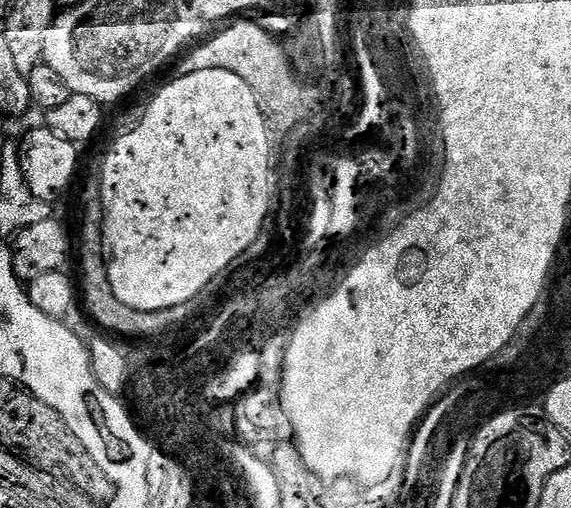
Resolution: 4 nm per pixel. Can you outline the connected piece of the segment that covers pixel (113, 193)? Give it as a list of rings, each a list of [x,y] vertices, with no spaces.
[[[206,69],[202,73],[181,75],[173,78],[173,80],[173,83],[166,84],[165,87],[149,101],[148,108],[145,109],[144,116],[140,119],[140,124],[138,124],[133,131],[126,132],[125,135],[109,149],[108,156],[104,159],[104,168],[100,171],[100,191],[98,191],[98,198],[104,204],[104,246],[106,248],[110,285],[114,289],[114,297],[118,297],[118,301],[122,301],[122,305],[130,305],[132,309],[142,309],[143,311],[174,309],[174,305],[182,305],[191,299],[200,299],[201,296],[203,296],[203,291],[208,291],[209,288],[213,286],[217,277],[225,274],[237,259],[243,257],[246,253],[246,249],[250,249],[250,245],[254,245],[254,241],[259,237],[260,232],[264,230],[270,218],[270,212],[274,207],[274,190],[272,191],[272,147],[274,151],[274,139],[266,129],[264,108],[261,107],[260,100],[256,98],[256,94],[250,89],[250,85],[246,85],[246,81],[242,81],[242,77],[234,77],[234,73],[230,73],[226,69]]]

